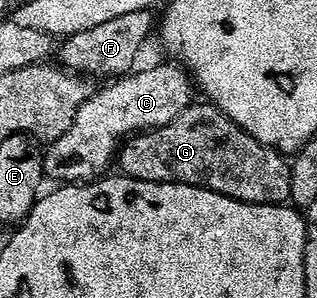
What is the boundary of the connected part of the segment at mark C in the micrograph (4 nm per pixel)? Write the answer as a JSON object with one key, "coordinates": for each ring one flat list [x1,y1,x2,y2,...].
{"coordinates":[[171,63,172,65,156,65,153,69,144,69,139,73,139,71,133,71,127,75,117,76,115,79,109,80,112,81,109,83,105,89,97,88,93,92,92,96,86,99,86,103,82,103,82,107,78,107,78,115,74,115,74,123,70,123,70,131,66,131,66,135,62,135,59,139,54,142,51,142,43,150,42,156,44,158,44,172,49,178,53,177,53,182,56,183,87,183,89,181,97,180,109,172,108,164,113,164,114,158,117,156,118,150,122,142,145,130,145,129,157,129,163,125,169,125,172,120,175,119,178,115,182,115,188,109,188,106,193,104,194,97,192,97,192,89,194,93,194,82,187,69,179,63]]}

